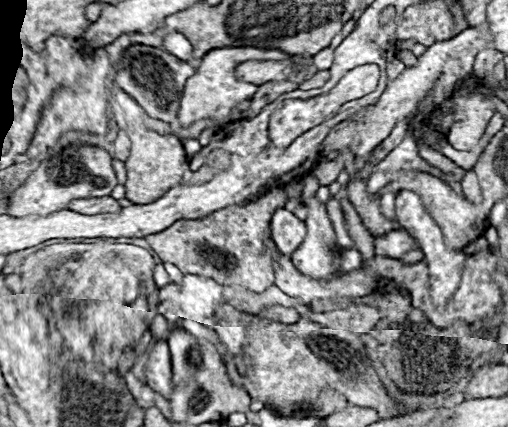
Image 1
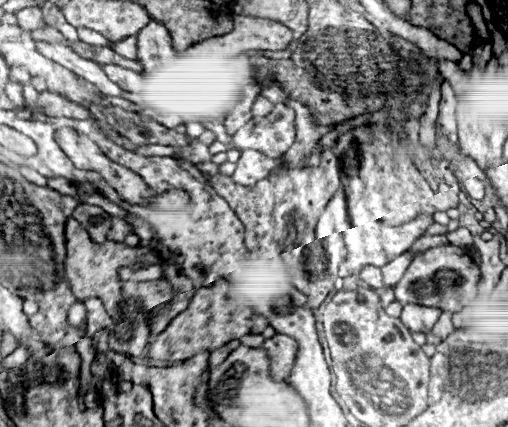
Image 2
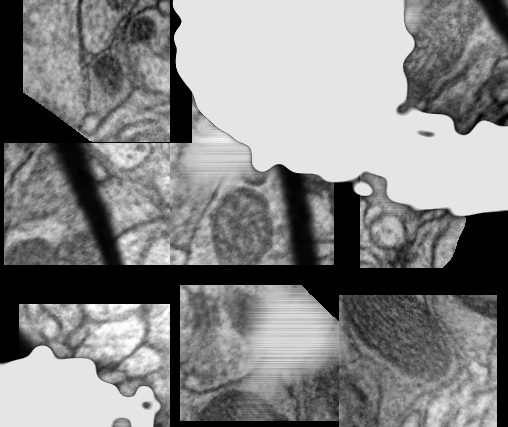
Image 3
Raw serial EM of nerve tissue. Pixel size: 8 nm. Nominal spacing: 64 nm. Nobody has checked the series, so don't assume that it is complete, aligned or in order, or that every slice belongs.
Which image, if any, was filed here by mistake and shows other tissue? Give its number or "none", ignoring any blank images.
none

